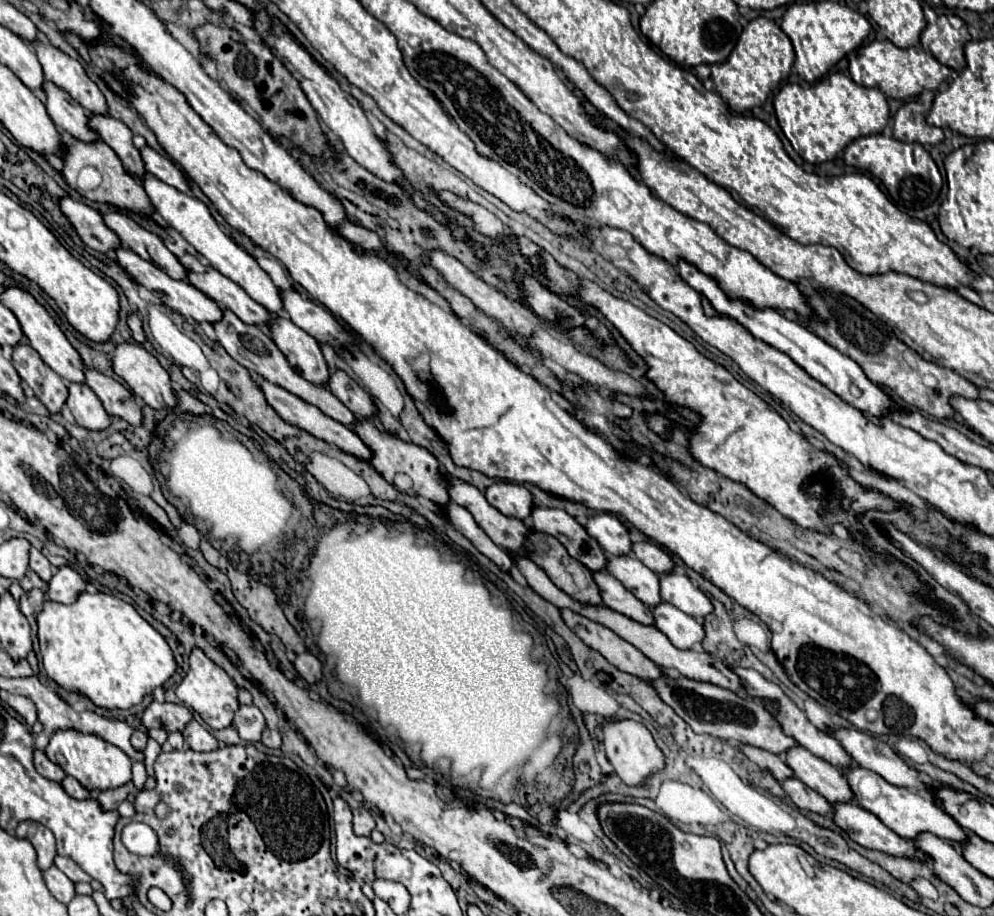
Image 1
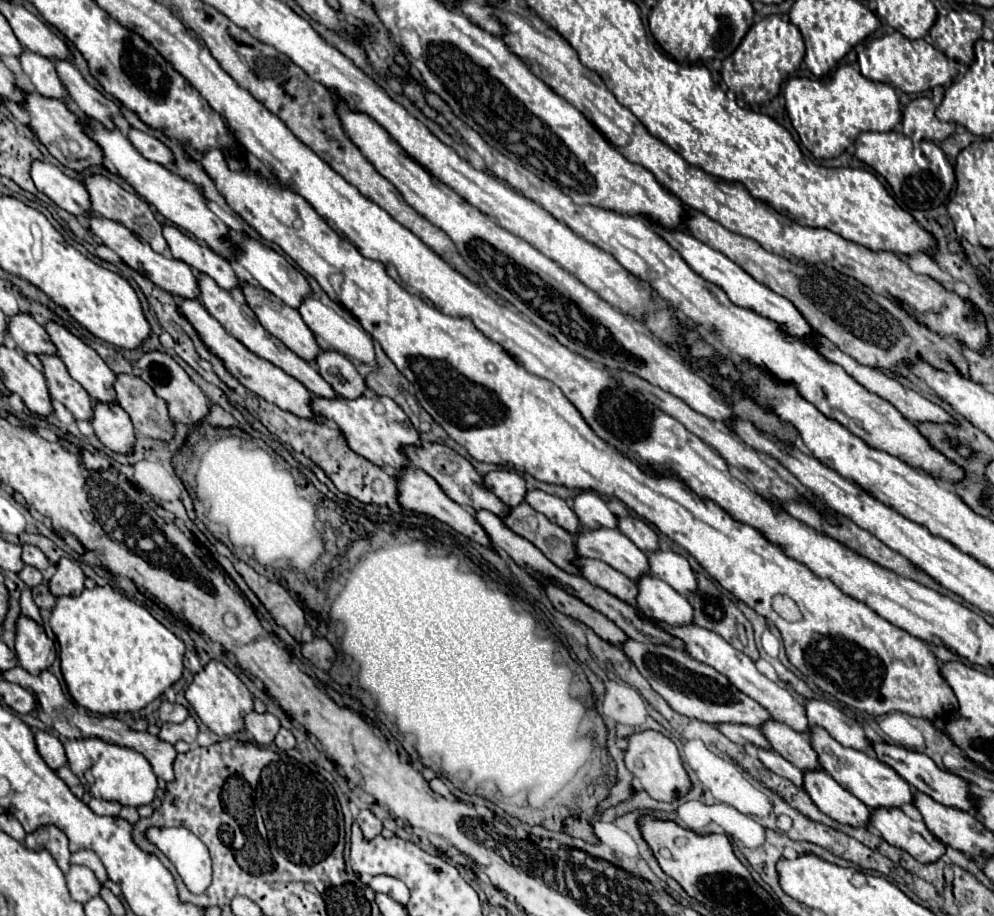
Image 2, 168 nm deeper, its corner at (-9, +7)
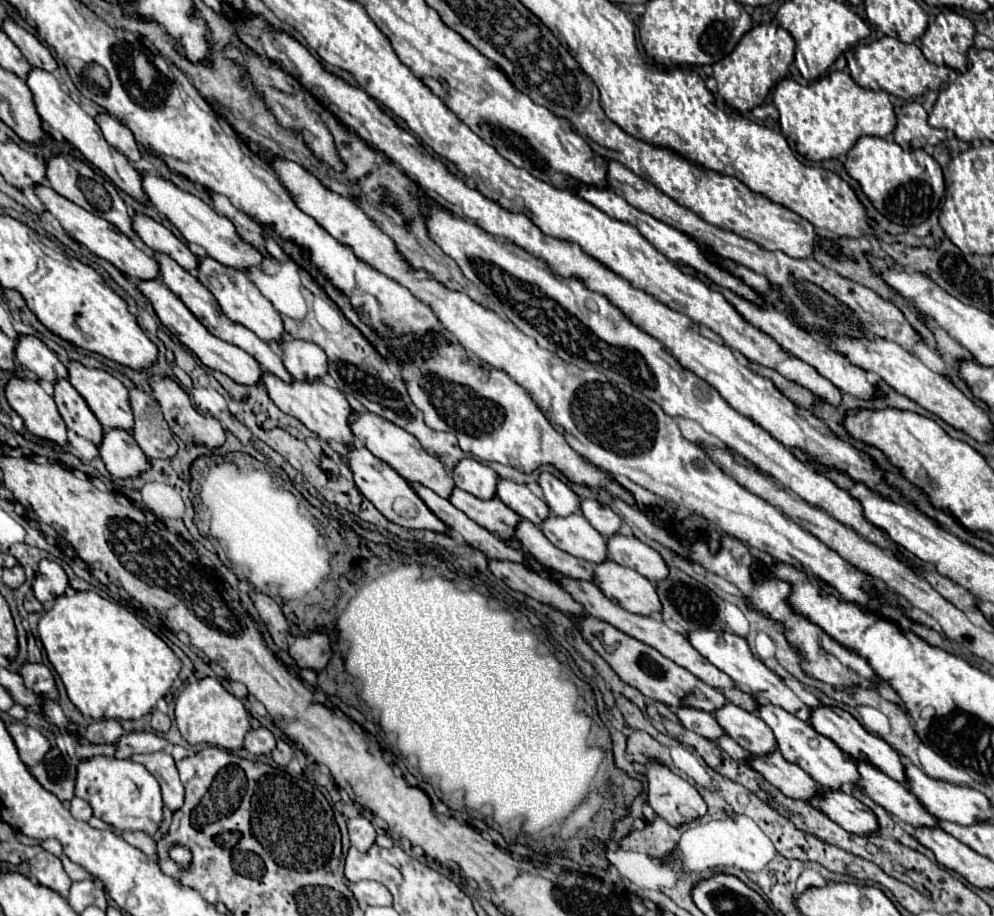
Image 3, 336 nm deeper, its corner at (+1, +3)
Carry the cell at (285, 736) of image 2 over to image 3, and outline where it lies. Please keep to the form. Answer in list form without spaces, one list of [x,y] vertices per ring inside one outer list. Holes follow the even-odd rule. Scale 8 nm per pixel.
[[[278,740],[278,746],[276,750],[272,752],[272,760],[278,764],[278,766],[286,766],[290,760],[292,760],[292,748],[284,742],[284,740]]]

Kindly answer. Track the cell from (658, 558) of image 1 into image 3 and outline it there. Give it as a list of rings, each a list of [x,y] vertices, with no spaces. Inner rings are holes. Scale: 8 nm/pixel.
[[[580,498],[580,510],[602,536],[612,536],[614,532],[618,532],[622,524],[618,514],[614,514],[608,506],[600,506],[596,500],[590,498]]]

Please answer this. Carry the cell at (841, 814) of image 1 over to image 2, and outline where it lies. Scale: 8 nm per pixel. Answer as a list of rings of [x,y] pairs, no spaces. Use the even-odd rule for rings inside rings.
[[[824,770],[804,772],[804,778],[804,790],[814,800],[814,804],[832,820],[850,824],[854,828],[870,826],[872,810],[866,804],[860,804],[856,796],[832,780],[832,776],[828,776]]]

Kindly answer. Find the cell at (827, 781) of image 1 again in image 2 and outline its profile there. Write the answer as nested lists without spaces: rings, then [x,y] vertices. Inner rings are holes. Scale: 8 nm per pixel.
[[[776,720],[764,724],[762,734],[768,738],[772,748],[782,758],[786,758],[790,764],[794,764],[796,768],[808,770],[808,772],[822,770],[820,758],[818,758],[816,750],[812,748],[808,736],[804,736],[800,732],[794,732],[792,728],[788,728],[786,724],[780,724]]]

